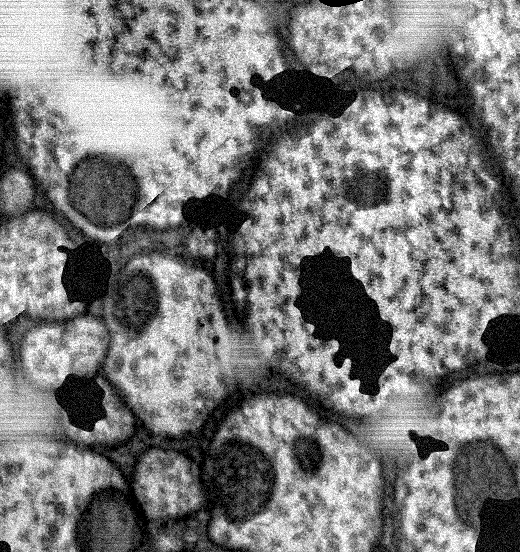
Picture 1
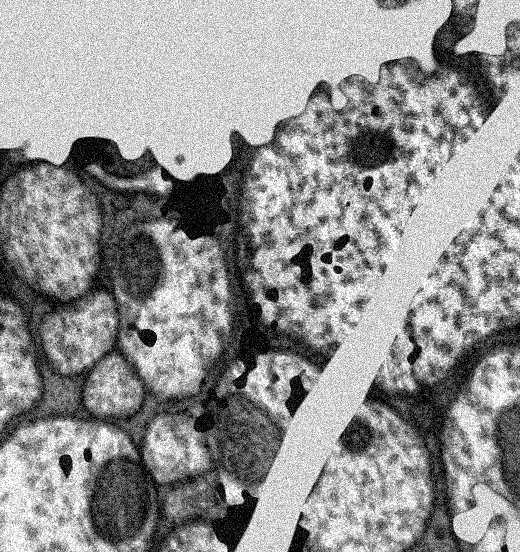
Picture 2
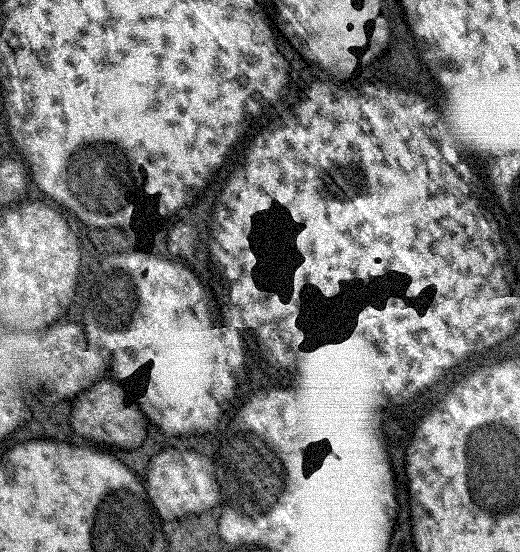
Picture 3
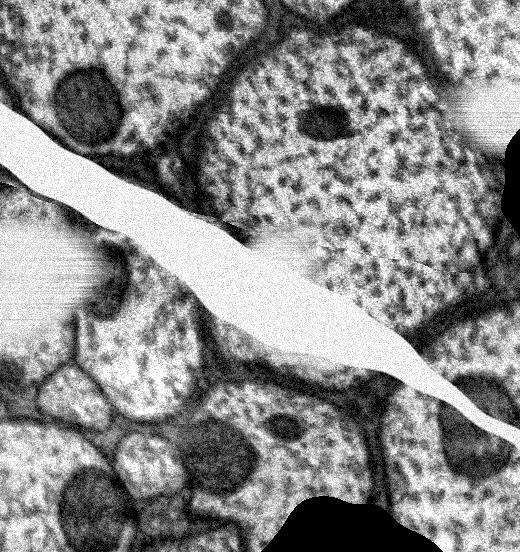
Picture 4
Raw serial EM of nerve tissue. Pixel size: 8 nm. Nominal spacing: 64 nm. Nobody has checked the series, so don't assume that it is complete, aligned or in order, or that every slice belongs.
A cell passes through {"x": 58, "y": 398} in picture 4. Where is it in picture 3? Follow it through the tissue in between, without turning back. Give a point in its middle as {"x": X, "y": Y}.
{"x": 107, "y": 415}

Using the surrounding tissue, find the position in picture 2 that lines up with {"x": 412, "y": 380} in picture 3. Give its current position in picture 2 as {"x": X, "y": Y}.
{"x": 437, "y": 361}

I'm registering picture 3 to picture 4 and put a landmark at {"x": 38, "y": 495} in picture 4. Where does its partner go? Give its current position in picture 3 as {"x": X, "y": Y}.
{"x": 65, "y": 518}

